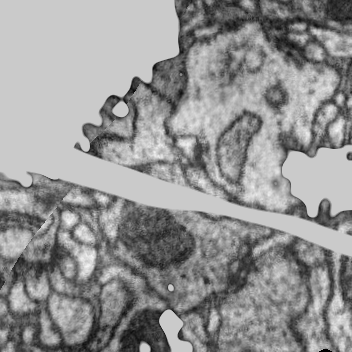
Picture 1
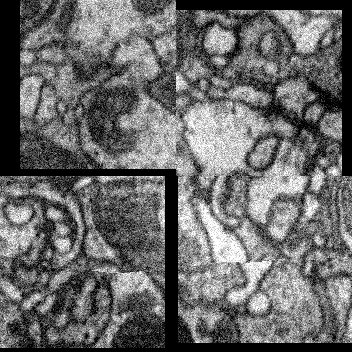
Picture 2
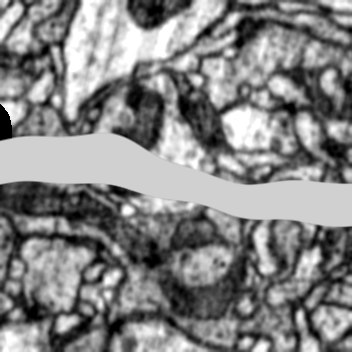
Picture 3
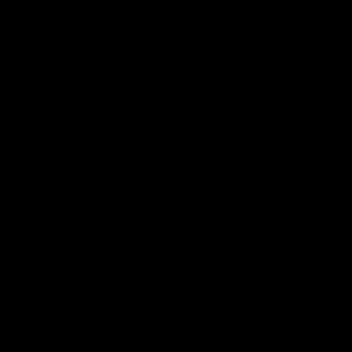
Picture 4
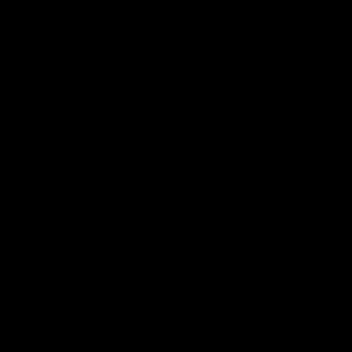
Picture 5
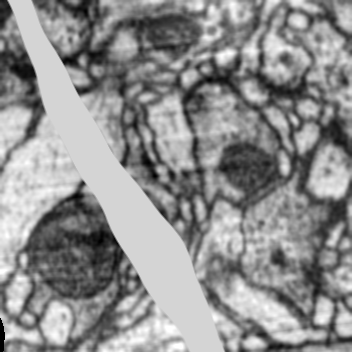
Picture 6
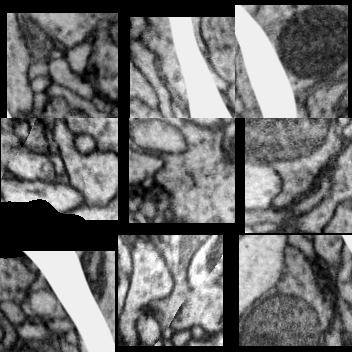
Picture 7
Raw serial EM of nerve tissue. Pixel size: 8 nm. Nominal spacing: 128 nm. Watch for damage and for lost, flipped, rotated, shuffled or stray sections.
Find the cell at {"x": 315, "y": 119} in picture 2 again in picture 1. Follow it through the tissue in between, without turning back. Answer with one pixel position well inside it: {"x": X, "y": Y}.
{"x": 297, "y": 39}

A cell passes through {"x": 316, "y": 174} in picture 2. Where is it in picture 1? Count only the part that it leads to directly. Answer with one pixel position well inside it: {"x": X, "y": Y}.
{"x": 336, "y": 131}

